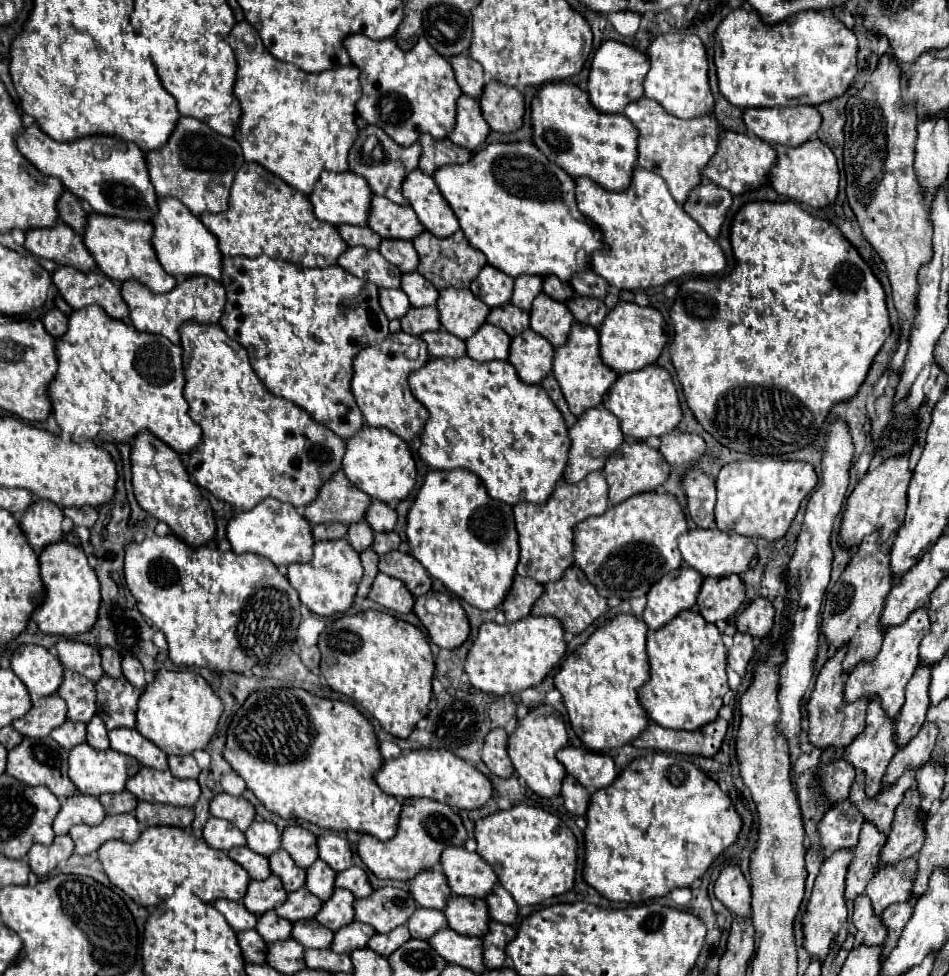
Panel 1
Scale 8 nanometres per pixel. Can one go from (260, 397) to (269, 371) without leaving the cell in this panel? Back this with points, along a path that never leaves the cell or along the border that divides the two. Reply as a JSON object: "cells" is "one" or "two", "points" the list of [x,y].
{"cells":"two","points":[[228,336],[239,342],[248,351],[250,364],[253,366],[254,372],[272,394],[294,402],[294,404],[306,410],[311,417]]}

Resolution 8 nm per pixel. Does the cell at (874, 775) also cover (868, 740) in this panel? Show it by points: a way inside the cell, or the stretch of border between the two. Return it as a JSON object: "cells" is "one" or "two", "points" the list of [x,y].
{"cells":"one","points":[[872,758]]}

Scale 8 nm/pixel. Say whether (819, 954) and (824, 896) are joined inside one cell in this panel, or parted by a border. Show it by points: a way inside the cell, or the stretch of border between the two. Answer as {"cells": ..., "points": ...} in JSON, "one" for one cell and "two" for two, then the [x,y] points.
{"cells":"one","points":[[818,924]]}

